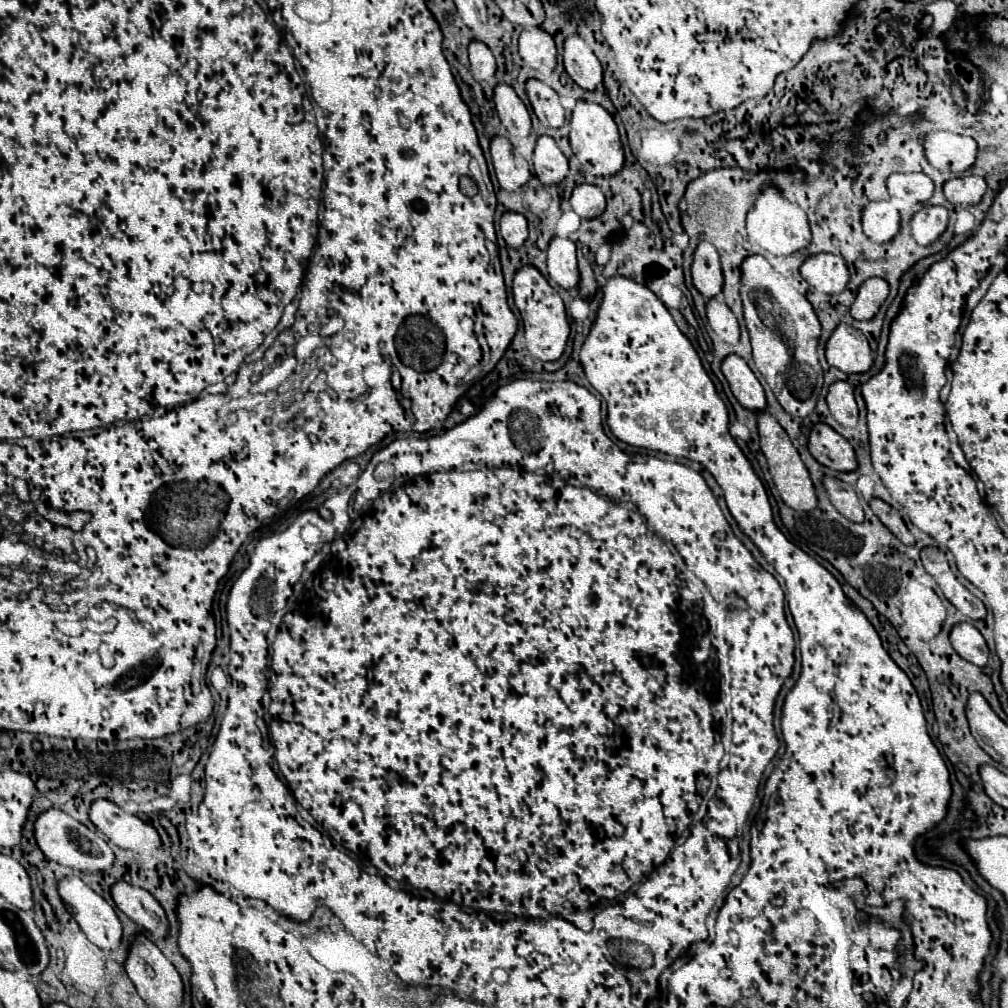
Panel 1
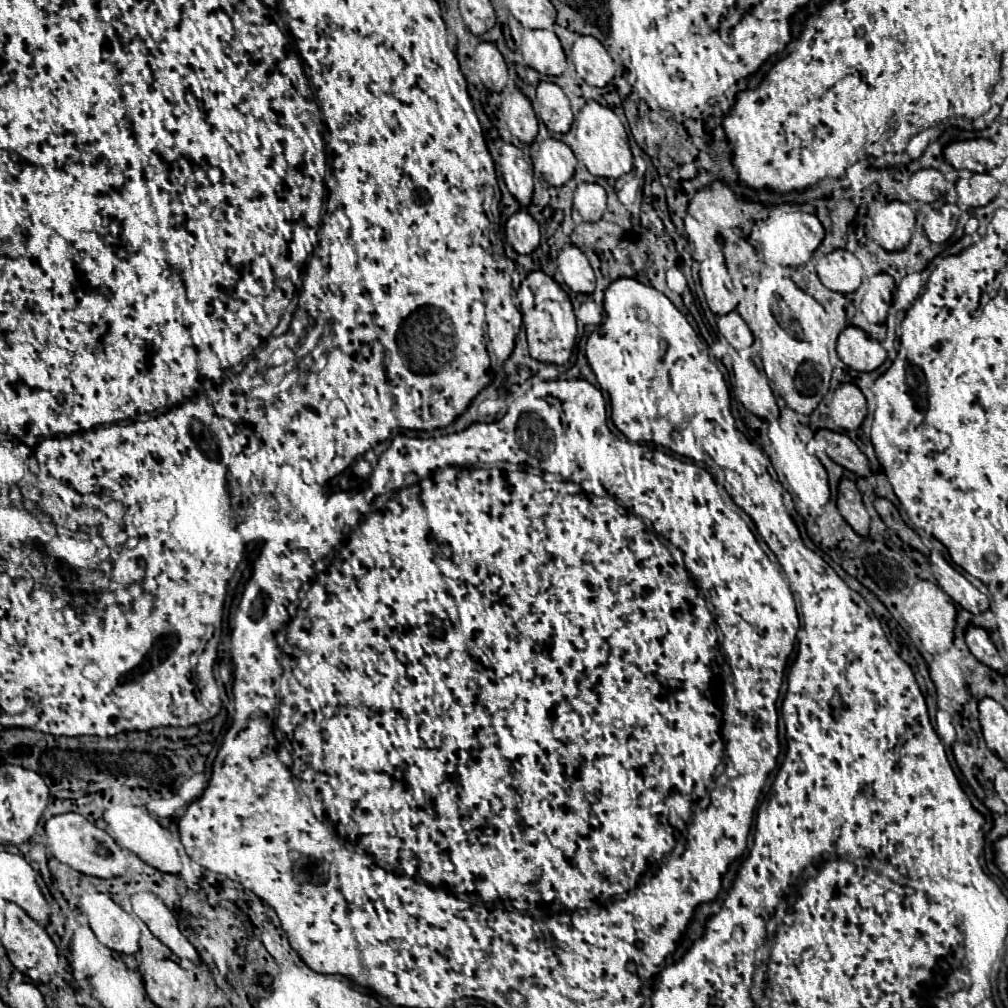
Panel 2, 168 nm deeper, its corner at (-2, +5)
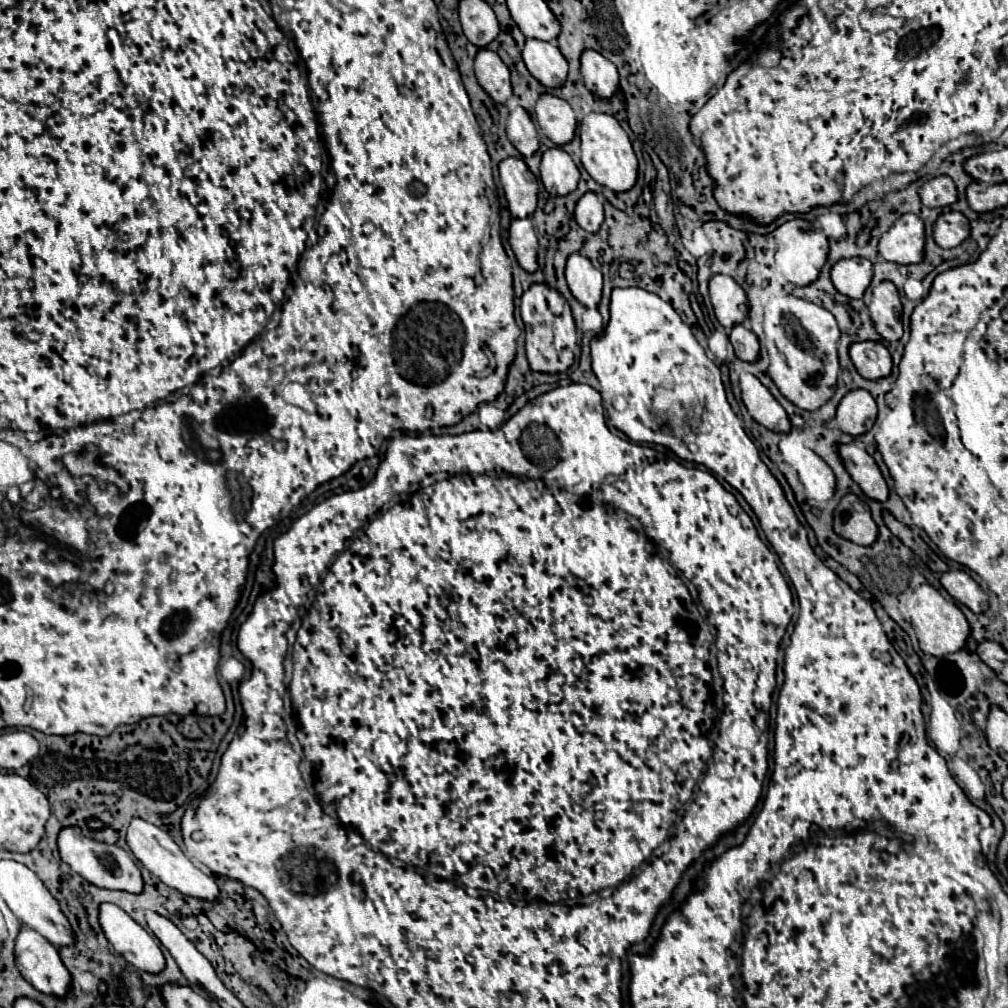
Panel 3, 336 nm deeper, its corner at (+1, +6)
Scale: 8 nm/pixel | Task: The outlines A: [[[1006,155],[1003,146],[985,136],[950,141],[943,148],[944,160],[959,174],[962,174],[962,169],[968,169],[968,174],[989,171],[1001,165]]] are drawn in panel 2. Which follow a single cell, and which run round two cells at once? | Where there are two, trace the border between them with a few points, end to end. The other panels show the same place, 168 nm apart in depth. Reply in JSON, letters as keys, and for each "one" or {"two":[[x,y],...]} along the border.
{"A":"one"}

